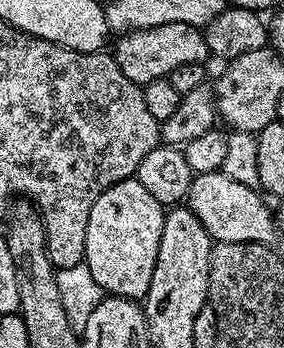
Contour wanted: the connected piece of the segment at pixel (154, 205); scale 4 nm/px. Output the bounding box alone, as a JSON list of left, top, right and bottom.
[84,177,167,299]

